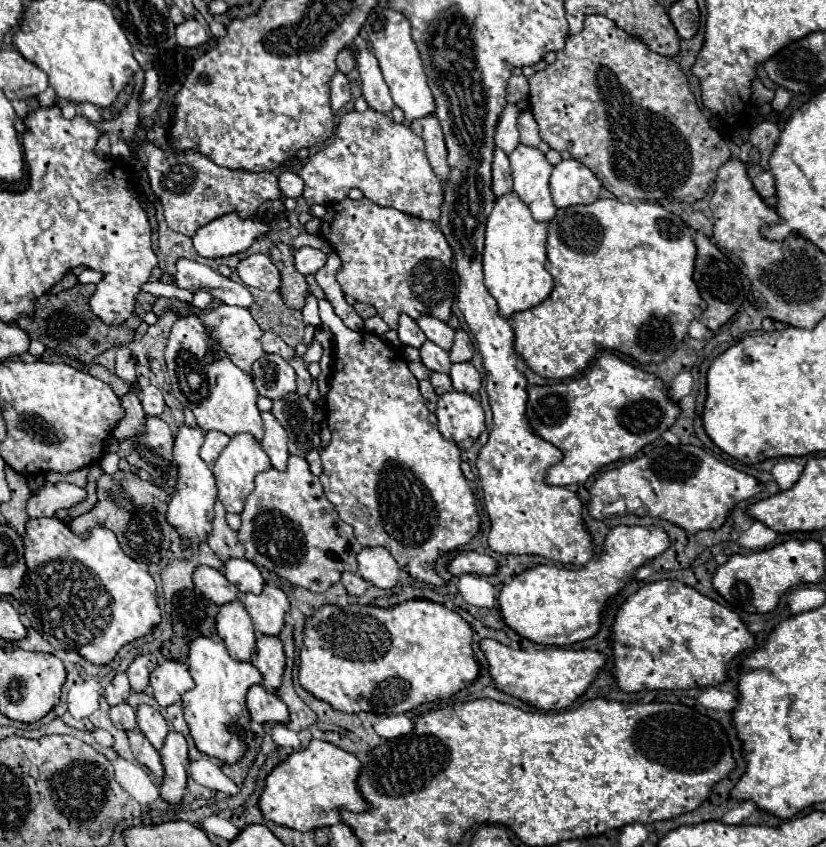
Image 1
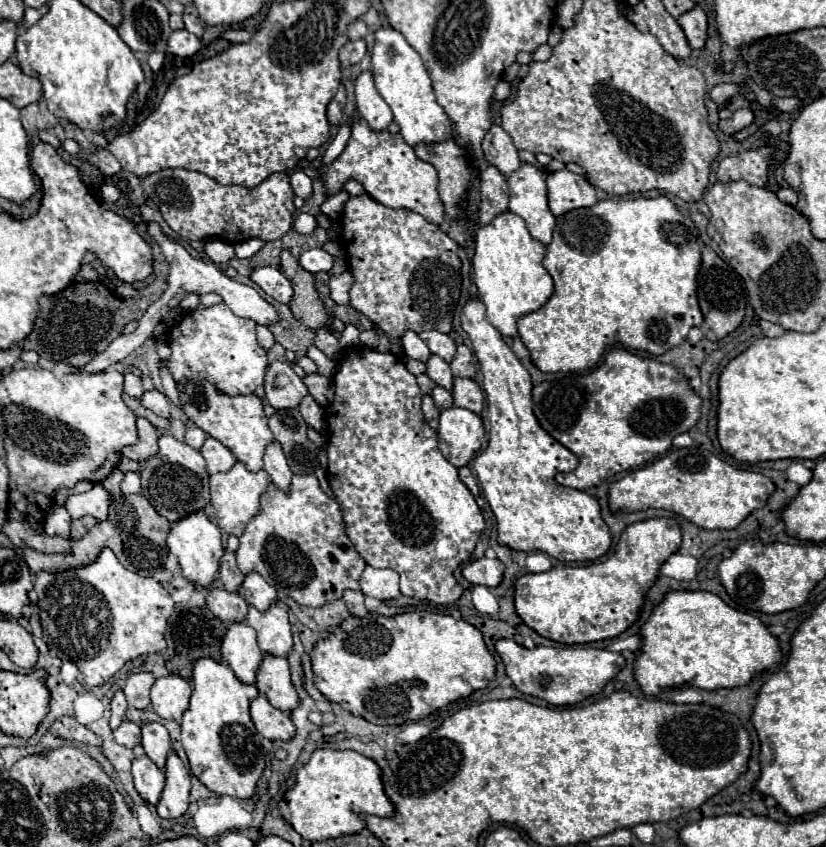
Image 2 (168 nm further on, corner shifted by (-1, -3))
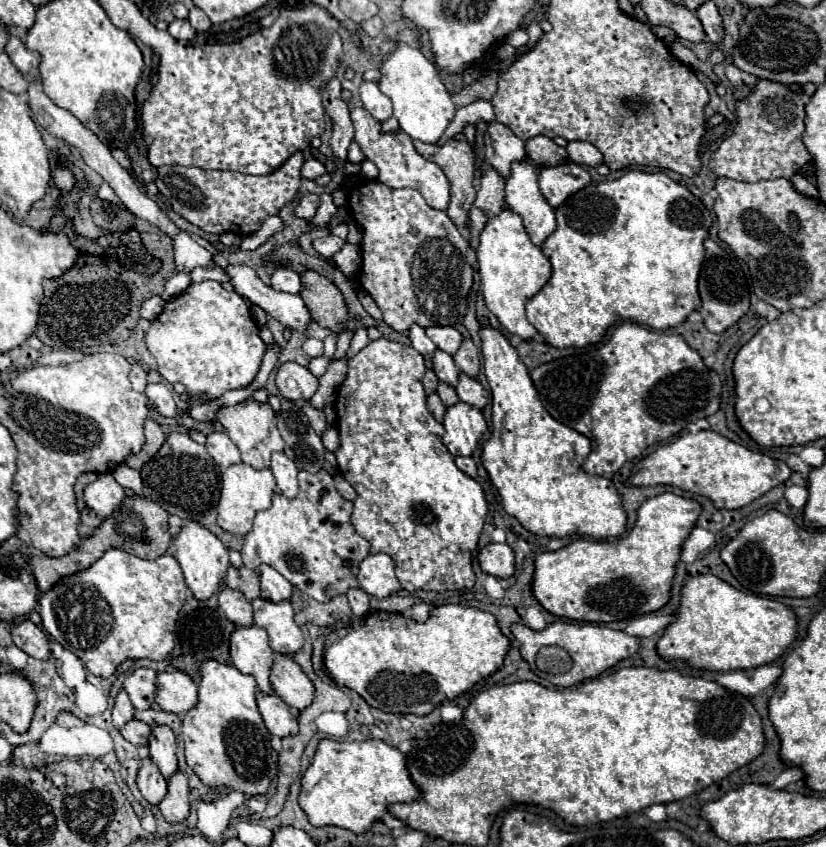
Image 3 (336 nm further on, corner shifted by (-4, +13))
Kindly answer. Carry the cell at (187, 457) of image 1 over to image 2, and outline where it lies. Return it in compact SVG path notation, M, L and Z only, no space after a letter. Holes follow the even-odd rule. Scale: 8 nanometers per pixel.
M196 512L192 516L186 516L184 520L172 524L166 544L168 544L170 552L178 558L184 578L190 580L194 586L208 588L218 578L218 568L220 568L220 558L224 554L224 546L220 540L218 526L212 524L204 512Z

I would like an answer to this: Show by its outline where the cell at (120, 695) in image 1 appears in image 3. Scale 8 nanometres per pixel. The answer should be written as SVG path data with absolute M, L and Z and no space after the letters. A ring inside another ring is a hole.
M119 690L117 698L115 698L115 706L113 706L113 724L115 724L115 728L121 730L133 718L133 712L135 712L135 708L133 708L127 692Z

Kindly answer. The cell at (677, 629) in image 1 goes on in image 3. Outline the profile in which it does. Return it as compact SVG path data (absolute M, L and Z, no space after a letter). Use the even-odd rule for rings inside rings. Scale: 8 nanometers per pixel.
M697 574L685 580L685 586L681 588L681 604L675 612L673 622L665 628L663 636L657 642L657 654L665 662L683 660L689 668L695 670L711 670L711 672L747 670L777 660L785 652L785 648L791 646L795 636L797 636L797 620L791 608L787 608L785 604L757 594L735 590L717 576Z

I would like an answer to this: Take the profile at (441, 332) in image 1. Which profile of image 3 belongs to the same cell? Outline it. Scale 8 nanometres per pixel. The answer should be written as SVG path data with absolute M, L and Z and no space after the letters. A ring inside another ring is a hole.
M429 326L427 336L435 342L435 346L447 354L455 354L463 336L453 326Z

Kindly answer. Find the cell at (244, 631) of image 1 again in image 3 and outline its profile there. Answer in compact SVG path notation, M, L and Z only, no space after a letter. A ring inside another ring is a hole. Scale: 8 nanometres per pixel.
M251 624L247 628L237 628L231 634L231 658L235 668L241 674L255 676L259 690L265 694L273 692L269 684L273 656L275 652L271 652L267 632L263 632L263 628Z

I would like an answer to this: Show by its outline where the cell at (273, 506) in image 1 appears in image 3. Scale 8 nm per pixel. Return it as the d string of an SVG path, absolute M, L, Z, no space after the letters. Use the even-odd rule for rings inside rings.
M301 470L297 478L299 478L299 492L295 498L287 498L281 492L277 492L273 496L273 506L269 510L257 512L251 532L243 536L241 556L243 556L243 564L249 570L259 572L259 564L269 564L307 596L315 598L317 602L327 602L339 594L345 594L349 588L357 586L359 562L365 556L369 556L369 544L365 538L361 538L355 532L351 524L353 502L349 502L335 490L333 478L329 472L319 470L311 474L311 472Z

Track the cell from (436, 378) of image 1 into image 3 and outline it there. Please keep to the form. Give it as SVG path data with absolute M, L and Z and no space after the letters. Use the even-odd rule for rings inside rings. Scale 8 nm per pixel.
M439 382L437 394L439 394L439 398L443 400L443 404L445 404L445 406L453 406L453 404L457 404L457 402L459 402L459 396L457 396L455 388L453 388L453 386L449 386L449 384L445 384L445 382Z

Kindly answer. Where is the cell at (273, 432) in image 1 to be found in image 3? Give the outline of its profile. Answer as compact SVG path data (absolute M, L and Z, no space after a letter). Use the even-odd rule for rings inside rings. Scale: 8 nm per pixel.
M273 452L271 470L277 480L279 490L287 498L293 498L297 494L297 466L295 466L295 462L289 460L283 452Z

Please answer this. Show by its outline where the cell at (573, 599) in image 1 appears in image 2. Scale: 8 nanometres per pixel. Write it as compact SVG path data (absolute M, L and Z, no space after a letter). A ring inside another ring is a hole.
M674 518L634 522L624 530L618 550L602 562L554 566L546 572L518 578L514 594L516 612L526 626L554 642L584 644L614 638L638 620L646 592L658 580L660 566L678 552L680 542L682 530Z

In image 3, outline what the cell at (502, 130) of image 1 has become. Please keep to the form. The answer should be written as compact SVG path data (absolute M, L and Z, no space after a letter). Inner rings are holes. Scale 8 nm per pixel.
M493 120L485 132L485 160L507 178L511 164L525 160L525 142L517 138L509 126Z

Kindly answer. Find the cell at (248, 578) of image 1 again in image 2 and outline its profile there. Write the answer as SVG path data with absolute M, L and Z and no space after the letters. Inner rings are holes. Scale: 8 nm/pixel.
M252 572L244 578L244 582L240 584L240 592L238 592L250 606L258 608L260 612L268 610L276 598L278 598L278 592L276 588L272 588L260 574Z

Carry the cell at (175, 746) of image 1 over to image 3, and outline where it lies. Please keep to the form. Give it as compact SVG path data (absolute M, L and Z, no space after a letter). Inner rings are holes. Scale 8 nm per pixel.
M177 770L167 784L167 794L159 802L159 810L165 820L181 822L189 816L189 780L183 770Z

